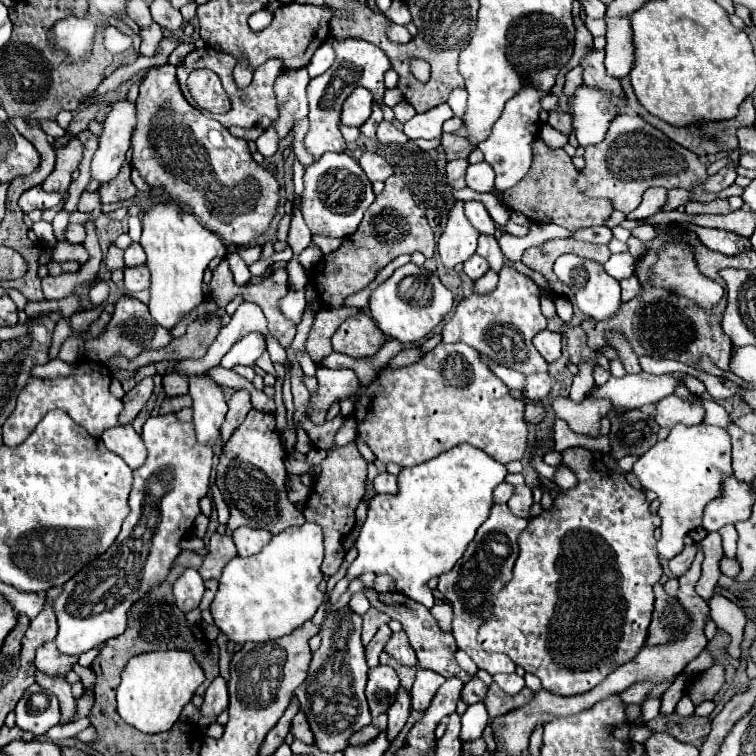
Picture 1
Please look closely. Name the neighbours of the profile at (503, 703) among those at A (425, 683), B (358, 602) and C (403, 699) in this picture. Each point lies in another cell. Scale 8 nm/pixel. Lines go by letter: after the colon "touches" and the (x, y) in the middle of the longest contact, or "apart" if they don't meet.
A: apart
B: apart
C: apart

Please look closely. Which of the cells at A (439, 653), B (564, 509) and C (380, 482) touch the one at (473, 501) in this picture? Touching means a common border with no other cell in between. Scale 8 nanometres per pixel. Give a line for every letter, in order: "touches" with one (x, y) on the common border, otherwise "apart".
A: touches (412, 599)
B: apart
C: touches (391, 493)

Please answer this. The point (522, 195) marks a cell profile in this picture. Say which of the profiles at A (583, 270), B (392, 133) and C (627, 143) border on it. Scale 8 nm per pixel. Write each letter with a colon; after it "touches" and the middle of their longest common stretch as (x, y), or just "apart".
A: apart
B: apart
C: touches (589, 195)

